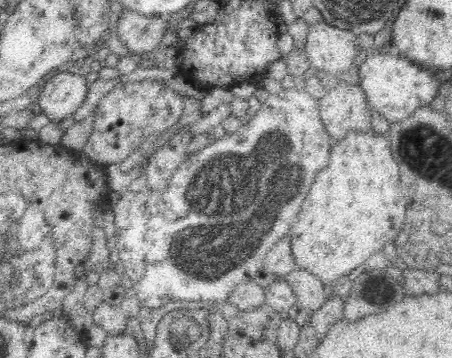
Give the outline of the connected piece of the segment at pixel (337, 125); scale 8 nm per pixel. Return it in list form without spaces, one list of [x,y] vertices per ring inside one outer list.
[[[340,81],[337,89],[333,88],[318,99],[325,129],[335,139],[343,139],[349,129],[367,130],[373,125],[363,90],[360,86],[345,83]]]

